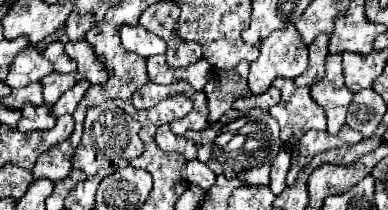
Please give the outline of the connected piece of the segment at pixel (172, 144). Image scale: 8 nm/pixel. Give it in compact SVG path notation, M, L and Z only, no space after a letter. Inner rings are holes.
M161 125L161 127L157 129L155 141L157 141L157 145L159 145L163 151L179 151L179 153L183 153L183 155L187 157L187 161L197 157L197 147L195 147L195 143L189 141L189 139L185 139L185 137L175 135L175 133L169 129L169 125Z

